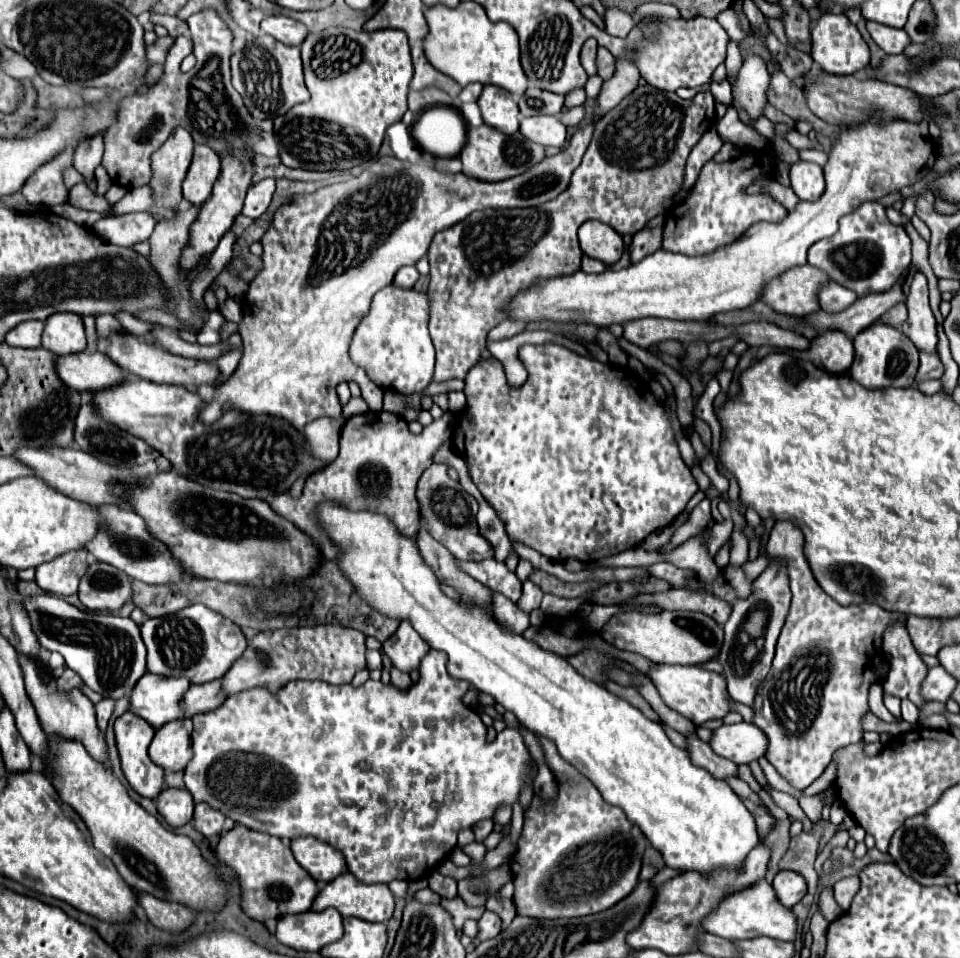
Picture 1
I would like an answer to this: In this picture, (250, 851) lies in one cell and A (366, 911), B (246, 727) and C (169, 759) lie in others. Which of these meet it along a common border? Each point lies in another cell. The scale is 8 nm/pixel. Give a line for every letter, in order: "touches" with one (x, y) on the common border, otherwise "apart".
A: touches (315, 897)
B: touches (260, 831)
C: apart

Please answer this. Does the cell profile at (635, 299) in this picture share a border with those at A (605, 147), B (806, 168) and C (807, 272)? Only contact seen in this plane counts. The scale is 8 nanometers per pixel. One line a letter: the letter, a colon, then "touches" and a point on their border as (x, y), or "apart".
A: touches (536, 283)
B: touches (823, 191)
C: touches (778, 276)

